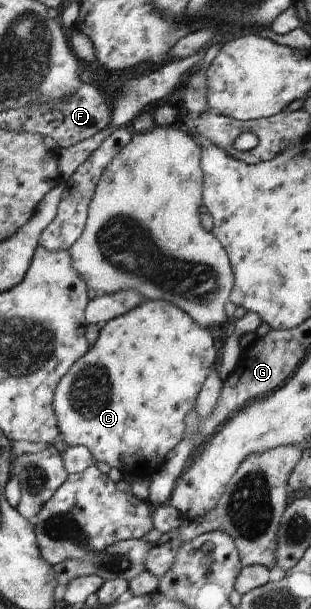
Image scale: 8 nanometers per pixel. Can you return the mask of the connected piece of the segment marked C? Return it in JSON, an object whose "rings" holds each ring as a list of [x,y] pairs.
{"rings":[[[144,301],[141,306],[106,322],[106,325],[100,330],[100,336],[98,336],[94,346],[90,346],[90,350],[60,380],[60,384],[58,384],[56,392],[54,392],[52,404],[56,414],[58,429],[60,430],[59,438],[64,442],[64,446],[67,447],[84,446],[96,461],[104,462],[109,467],[119,469],[124,474],[128,474],[133,478],[154,475],[156,470],[166,460],[170,450],[173,450],[174,446],[177,446],[183,440],[182,436],[184,436],[184,428],[186,428],[186,424],[184,424],[186,414],[194,408],[199,393],[203,388],[204,380],[212,372],[212,366],[215,366],[217,358],[218,351],[216,351],[216,346],[214,346],[214,340],[210,332],[206,328],[198,326],[186,312],[183,312],[178,306],[167,301]]]}

